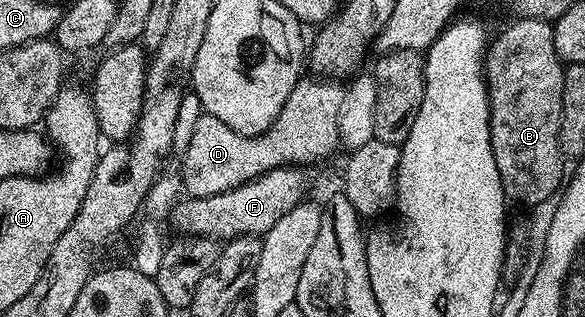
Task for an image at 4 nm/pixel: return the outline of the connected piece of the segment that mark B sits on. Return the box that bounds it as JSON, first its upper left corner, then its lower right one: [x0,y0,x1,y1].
[483,19,566,209]

